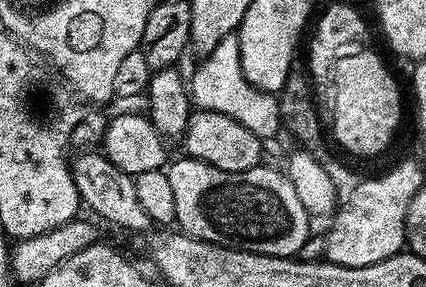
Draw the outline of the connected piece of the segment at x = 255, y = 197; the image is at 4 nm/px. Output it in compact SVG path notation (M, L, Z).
M184 159L175 161L173 165L170 163L167 168L171 190L175 194L176 227L184 235L260 256L296 257L300 253L297 251L309 240L311 217L303 202L299 202L299 194L295 194L295 186L284 171L258 166L242 172L224 172L202 160Z

